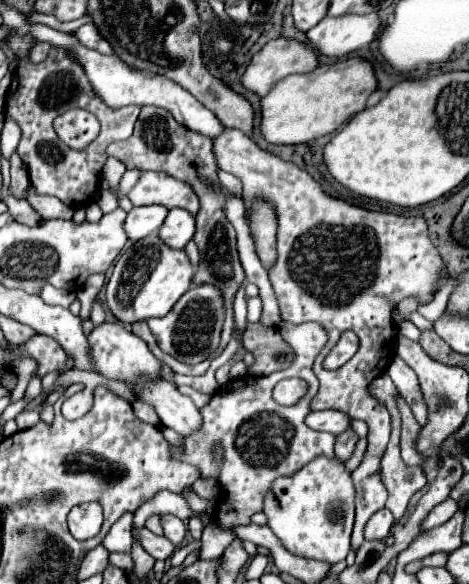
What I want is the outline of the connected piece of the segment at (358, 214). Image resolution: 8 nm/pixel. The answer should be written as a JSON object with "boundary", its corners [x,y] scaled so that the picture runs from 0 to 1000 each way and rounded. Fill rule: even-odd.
{"boundary":[[[475,219],[475,226],[454,236],[454,264],[471,291],[501,298],[518,312],[518,342],[527,356],[539,339],[569,339],[586,349],[595,373],[595,442],[582,466],[574,466],[574,479],[595,517],[599,545],[616,555],[676,551],[701,575],[667,623],[667,637],[680,647],[680,671],[663,685],[663,702],[714,699],[778,719],[787,729],[778,781],[753,805],[753,822],[761,829],[761,884],[748,935],[765,938],[774,932],[783,890],[804,873],[821,870],[825,860],[825,836],[812,825],[812,784],[834,747],[834,709],[817,688],[787,675],[787,658],[817,640],[842,610],[846,555],[834,534],[872,507],[889,510],[893,521],[919,517],[957,473],[940,476],[945,445],[915,411],[910,380],[902,373],[791,363],[706,339],[650,291],[552,257],[552,250],[505,219]],[[731,565],[757,565],[770,592],[744,623],[701,637],[684,623]]]}

